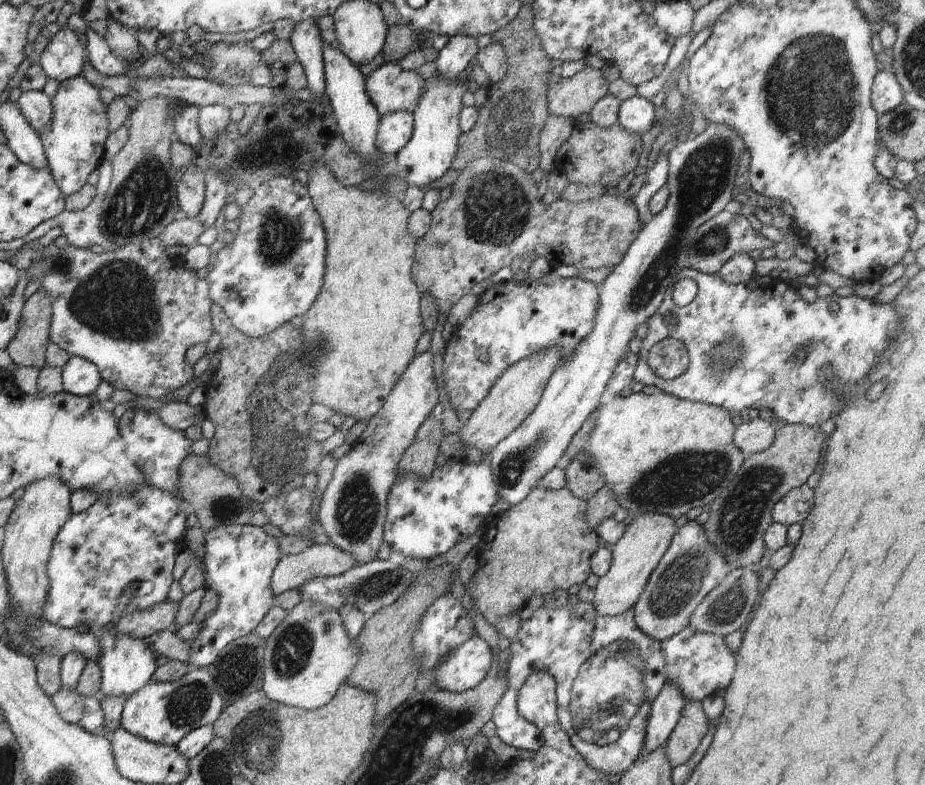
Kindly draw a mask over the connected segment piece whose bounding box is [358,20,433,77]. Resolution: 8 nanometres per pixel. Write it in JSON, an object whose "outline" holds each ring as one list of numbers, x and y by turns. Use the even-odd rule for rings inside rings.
{"outline":[[399,20,387,29,383,49,370,62,358,68,363,76,367,77,376,67,386,63,398,64,408,53,432,47,432,37,430,32,418,31]]}

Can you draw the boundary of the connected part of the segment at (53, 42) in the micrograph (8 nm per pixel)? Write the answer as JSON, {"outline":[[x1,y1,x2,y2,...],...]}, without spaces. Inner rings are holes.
{"outline":[[64,26,49,41,40,55,42,70,48,79,66,82,80,76,85,67,87,52,83,40]]}

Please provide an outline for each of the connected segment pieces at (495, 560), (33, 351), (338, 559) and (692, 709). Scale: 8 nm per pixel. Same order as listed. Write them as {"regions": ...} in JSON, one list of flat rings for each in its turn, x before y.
{"regions":[[[534,487,520,504,512,505,499,518,486,520,486,532,482,538,486,551,477,560,478,568,467,571,471,578,467,595,488,624,495,625,502,617,518,615,534,596,544,596,558,588,568,590,574,584,586,582,591,573,591,558,603,545,597,532,586,522,586,511,587,502,574,496,567,488,551,491]],[[38,289,25,300,16,336,7,346,13,365,43,369,46,345,50,339,51,298,44,289]],[[314,543,296,555,284,555,274,569,270,588,274,596,298,589,316,577,337,577,354,568,356,561,334,544]],[[688,701,684,705,677,725,665,742,665,753,672,768,690,760,708,730,708,723,701,702]]]}

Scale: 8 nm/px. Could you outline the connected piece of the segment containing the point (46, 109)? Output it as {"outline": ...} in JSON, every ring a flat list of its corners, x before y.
{"outline":[[43,90,23,92,16,104,37,133,41,133,53,121,51,98]]}

